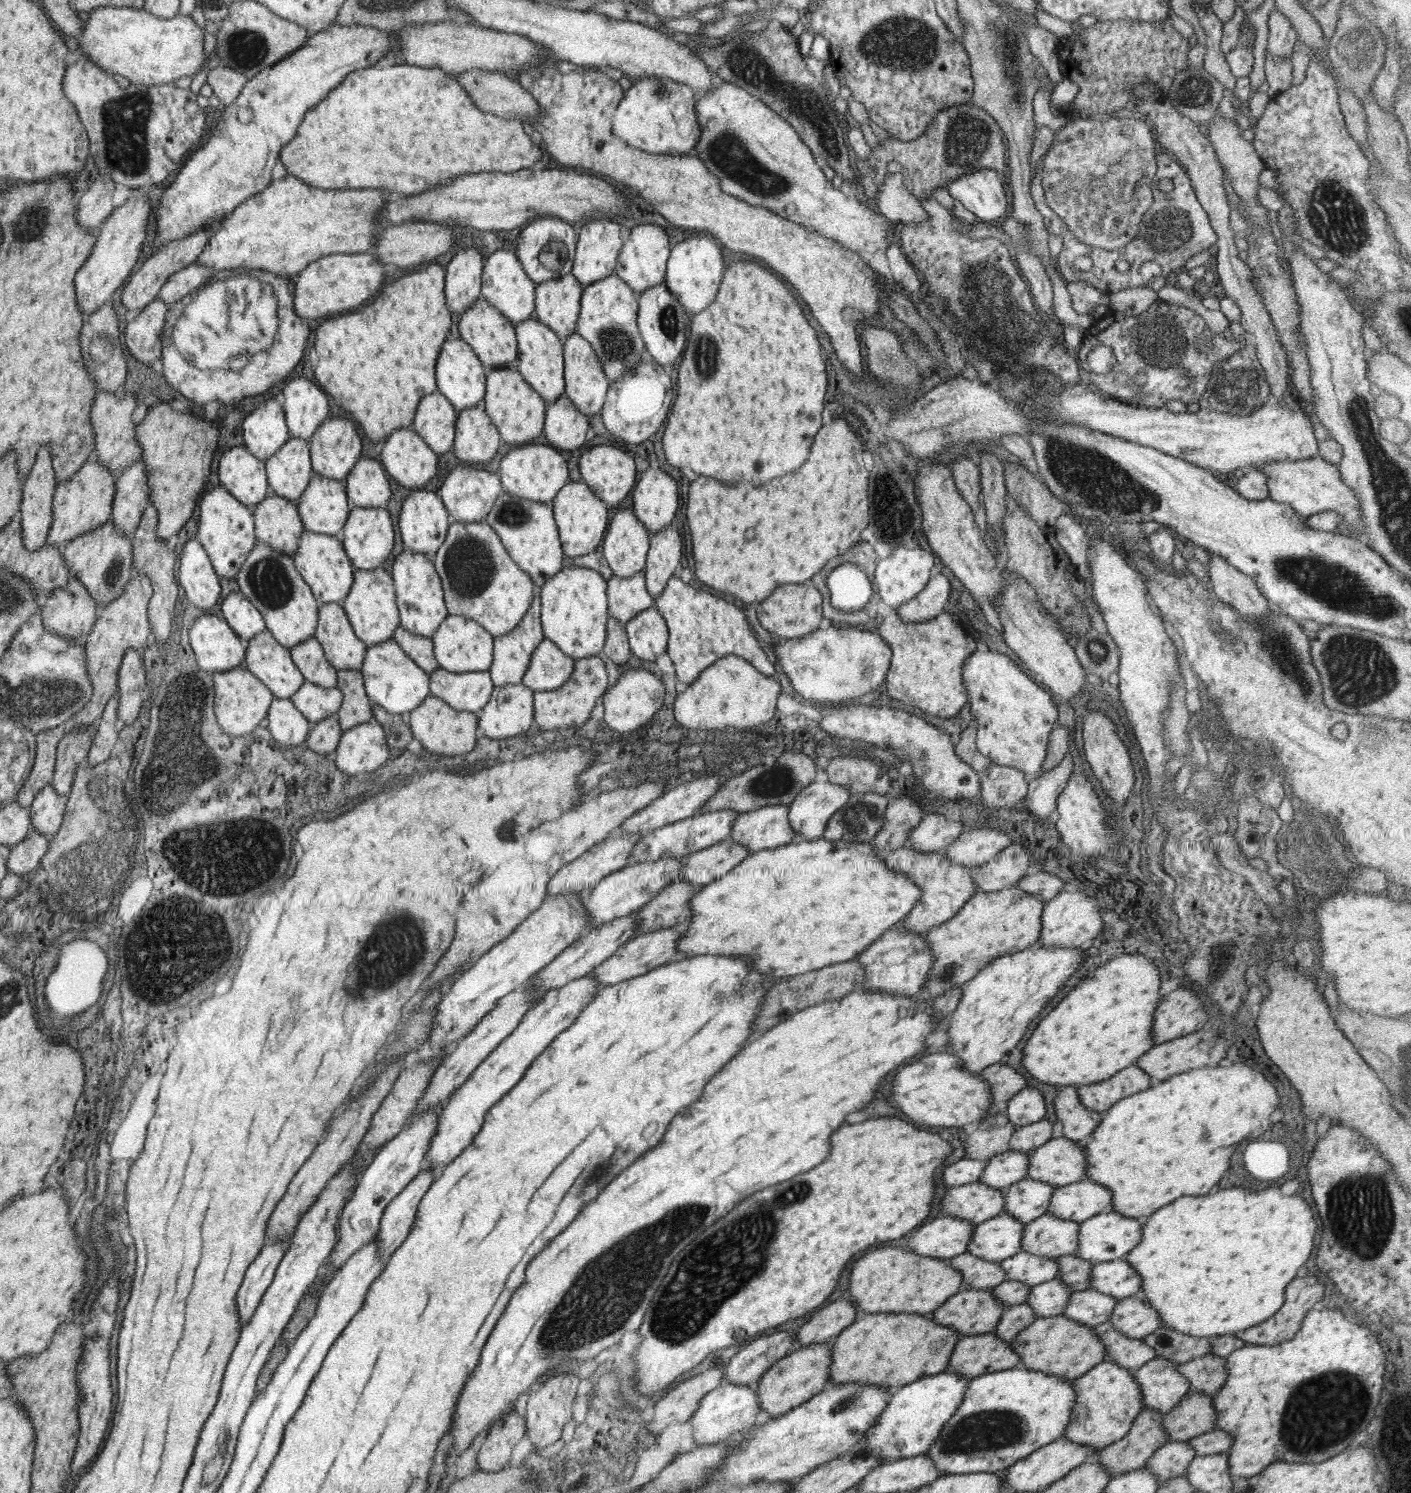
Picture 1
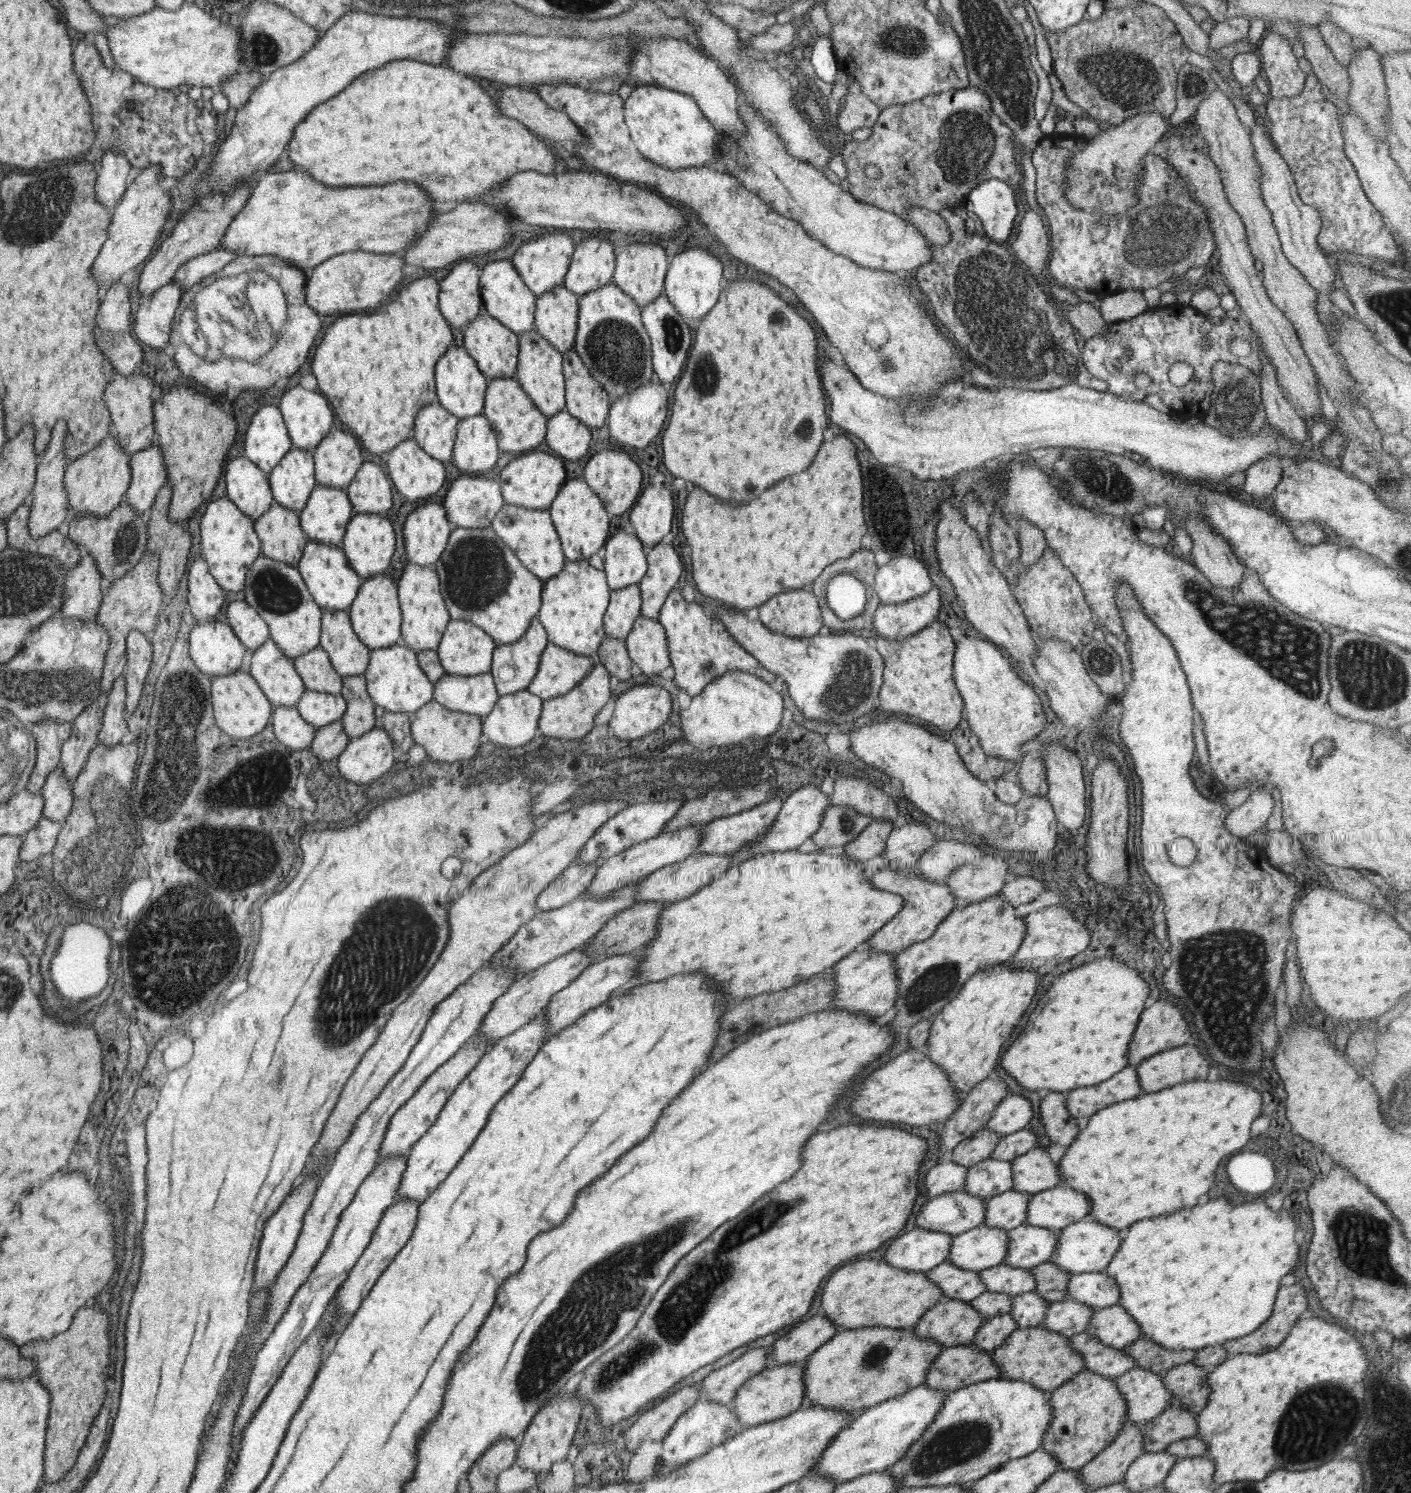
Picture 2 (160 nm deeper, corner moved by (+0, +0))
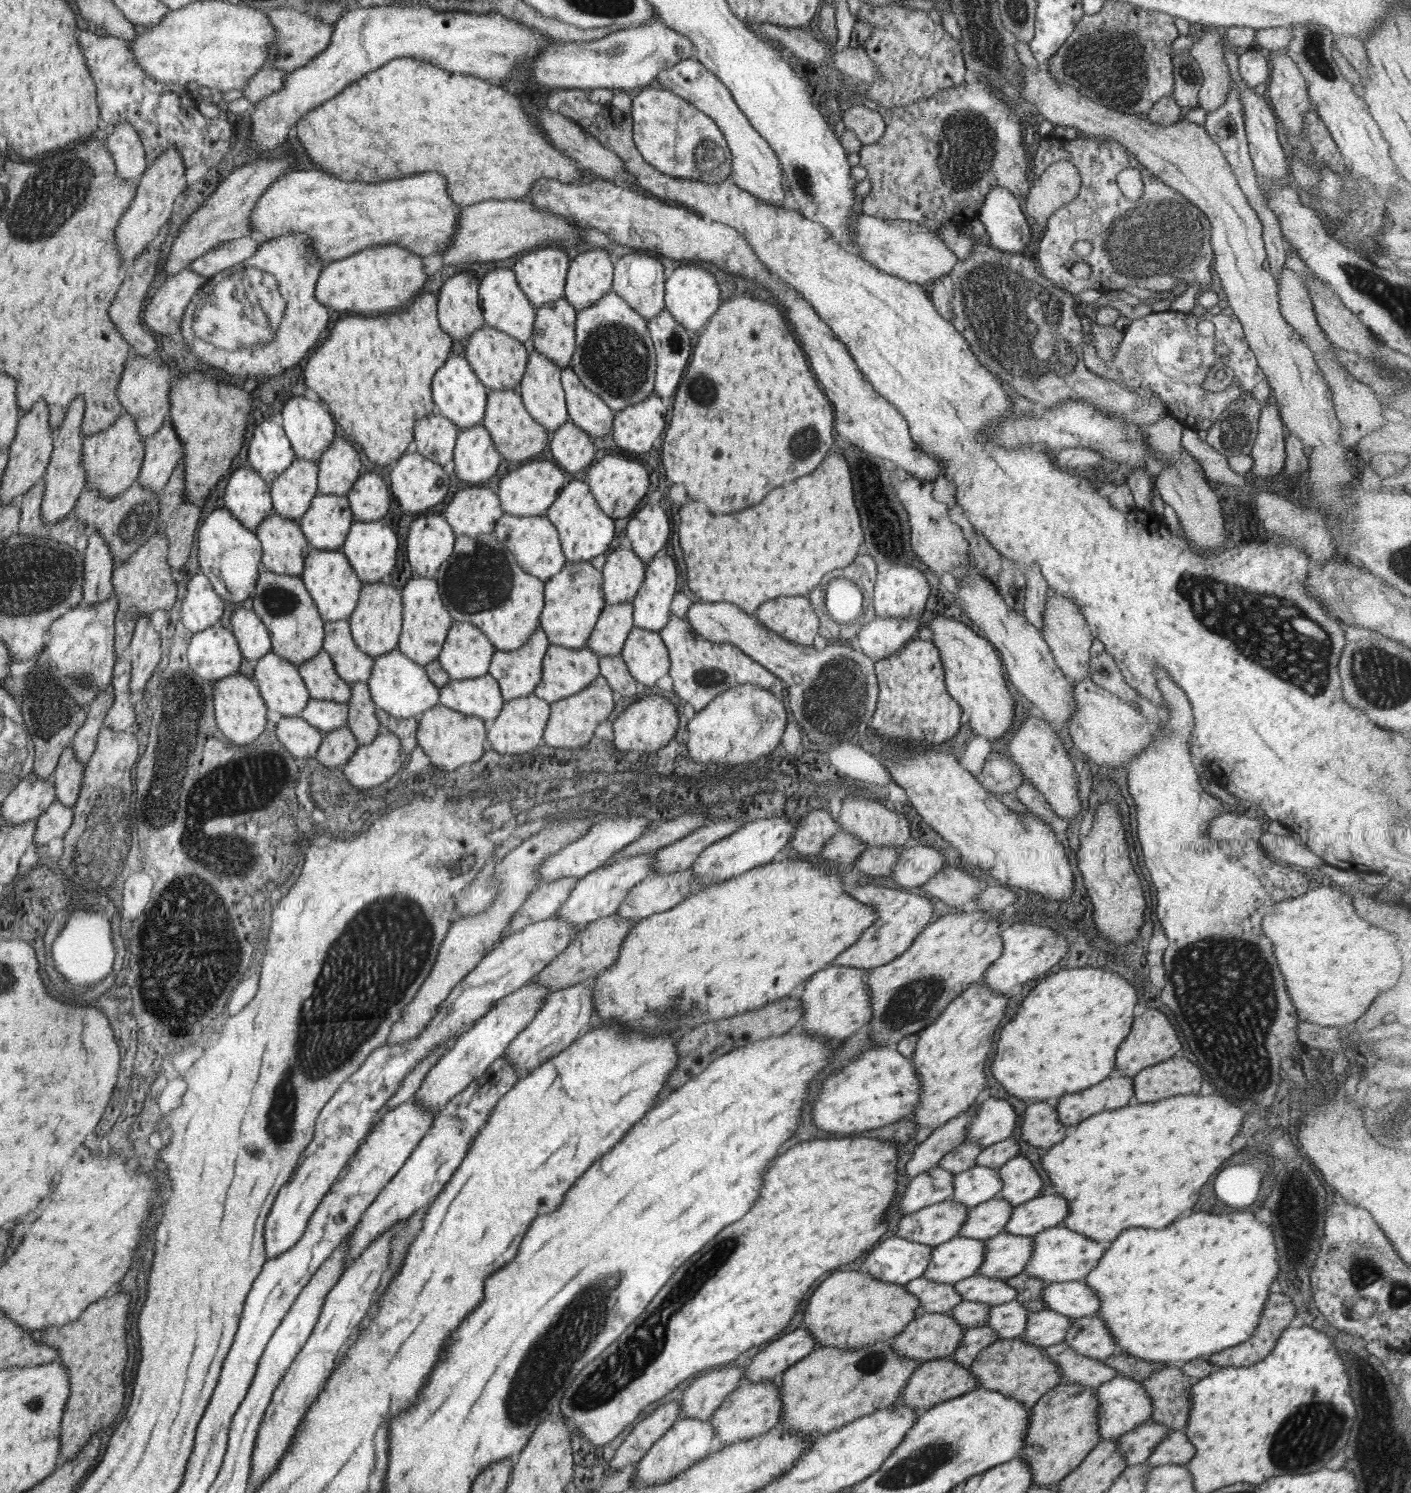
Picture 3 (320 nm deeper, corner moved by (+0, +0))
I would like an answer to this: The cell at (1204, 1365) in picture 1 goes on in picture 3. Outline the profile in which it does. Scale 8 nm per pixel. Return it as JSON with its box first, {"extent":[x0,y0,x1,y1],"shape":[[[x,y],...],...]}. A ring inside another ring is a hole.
{"extent":[1140,1366,1193,1431],"shape":[[[1163,1366],[1163,1368],[1152,1372],[1147,1378],[1141,1380],[1140,1384],[1143,1391],[1149,1395],[1151,1403],[1153,1403],[1153,1411],[1151,1411],[1149,1422],[1163,1425],[1171,1431],[1182,1431],[1186,1427],[1189,1410],[1191,1410],[1189,1391],[1192,1382],[1193,1380],[1185,1376],[1180,1368],[1171,1366]]]}

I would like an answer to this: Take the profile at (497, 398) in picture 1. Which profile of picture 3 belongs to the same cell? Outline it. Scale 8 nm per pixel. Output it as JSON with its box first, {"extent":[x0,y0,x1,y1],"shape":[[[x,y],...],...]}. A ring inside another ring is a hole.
{"extent":[482,389,547,462],"shape":[[[517,389],[489,391],[488,406],[485,409],[482,426],[485,431],[488,431],[488,434],[493,434],[493,442],[497,442],[496,450],[501,450],[501,454],[505,454],[507,462],[533,459],[535,454],[543,452],[543,448],[547,444],[545,429],[527,414]]]}

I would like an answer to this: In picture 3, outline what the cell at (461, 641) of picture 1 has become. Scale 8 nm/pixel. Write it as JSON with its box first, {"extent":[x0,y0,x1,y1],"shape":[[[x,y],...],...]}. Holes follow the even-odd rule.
{"extent":[437,622,493,680],"shape":[[[453,622],[437,660],[451,680],[471,679],[488,672],[493,647],[470,622]]]}

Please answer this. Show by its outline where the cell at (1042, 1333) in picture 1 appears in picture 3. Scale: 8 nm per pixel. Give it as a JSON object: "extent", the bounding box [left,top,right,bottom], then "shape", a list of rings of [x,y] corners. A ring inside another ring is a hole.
{"extent":[968,1337,1061,1410],"shape":[[[1020,1337],[1007,1340],[997,1338],[977,1353],[968,1371],[976,1378],[979,1384],[977,1388],[1001,1393],[1029,1410],[1045,1392],[1061,1382],[1060,1374],[1054,1362],[1047,1358],[1044,1348],[1027,1344]]]}

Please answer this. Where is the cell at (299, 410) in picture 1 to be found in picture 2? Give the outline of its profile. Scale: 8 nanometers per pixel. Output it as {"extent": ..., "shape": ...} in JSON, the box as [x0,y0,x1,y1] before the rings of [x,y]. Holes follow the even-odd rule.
{"extent":[276,388,331,452],"shape":[[[291,388],[276,406],[288,426],[294,448],[312,452],[327,436],[331,410],[327,400],[311,390]]]}

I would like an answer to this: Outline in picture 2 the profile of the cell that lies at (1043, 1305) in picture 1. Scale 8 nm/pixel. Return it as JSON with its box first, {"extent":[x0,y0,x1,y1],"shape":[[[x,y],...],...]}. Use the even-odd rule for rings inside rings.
{"extent":[1008,1291,1051,1329],"shape":[[[1033,1291],[1024,1292],[1011,1297],[1008,1313],[1019,1329],[1027,1326],[1038,1326],[1043,1320],[1045,1309],[1051,1303],[1039,1298]]]}

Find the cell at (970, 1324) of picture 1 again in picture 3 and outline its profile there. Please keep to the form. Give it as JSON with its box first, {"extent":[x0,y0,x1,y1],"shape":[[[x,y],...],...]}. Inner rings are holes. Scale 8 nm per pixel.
{"extent":[889,1312,963,1364],"shape":[[[919,1312],[901,1330],[900,1333],[889,1340],[892,1351],[899,1356],[912,1358],[917,1364],[922,1364],[936,1358],[948,1357],[957,1348],[962,1337],[963,1328],[949,1313]]]}

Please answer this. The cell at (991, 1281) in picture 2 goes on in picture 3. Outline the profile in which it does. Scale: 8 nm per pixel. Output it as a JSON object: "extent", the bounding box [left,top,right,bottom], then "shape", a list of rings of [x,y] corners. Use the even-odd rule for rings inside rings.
{"extent":[952,1273,1016,1305],"shape":[[[976,1273],[957,1281],[952,1287],[965,1302],[999,1305],[1013,1300],[1016,1295],[1016,1290],[1007,1286],[1004,1280]]]}

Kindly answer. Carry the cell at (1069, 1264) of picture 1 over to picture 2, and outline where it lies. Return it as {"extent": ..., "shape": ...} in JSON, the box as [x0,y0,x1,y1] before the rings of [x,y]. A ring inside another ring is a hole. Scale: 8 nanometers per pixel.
{"extent":[1028,1261,1071,1302],"shape":[[[1050,1261],[1038,1264],[1028,1270],[1034,1280],[1034,1293],[1048,1302],[1064,1300],[1067,1281],[1071,1274],[1061,1270]]]}

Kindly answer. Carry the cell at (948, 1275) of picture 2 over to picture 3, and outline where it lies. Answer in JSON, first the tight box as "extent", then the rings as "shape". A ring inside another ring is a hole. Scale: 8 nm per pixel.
{"extent":[904,1276,962,1313],"shape":[[[924,1276],[910,1280],[904,1289],[919,1301],[918,1312],[949,1313],[962,1300],[953,1284],[929,1282]]]}

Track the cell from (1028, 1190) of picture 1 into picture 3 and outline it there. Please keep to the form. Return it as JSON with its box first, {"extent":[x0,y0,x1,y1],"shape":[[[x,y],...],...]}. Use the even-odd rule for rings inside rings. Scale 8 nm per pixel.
{"extent":[957,1196,1011,1240],"shape":[[[995,1196],[968,1209],[965,1222],[957,1237],[987,1240],[1001,1233],[1002,1226],[1011,1214],[1011,1206],[1006,1200]]]}

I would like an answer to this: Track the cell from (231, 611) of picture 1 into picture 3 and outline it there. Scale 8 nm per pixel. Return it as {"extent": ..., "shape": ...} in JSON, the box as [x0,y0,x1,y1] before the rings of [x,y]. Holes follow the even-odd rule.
{"extent":[229,609,271,663],"shape":[[[235,609],[229,622],[241,654],[248,661],[253,663],[271,652],[271,634],[263,620],[252,609]]]}

